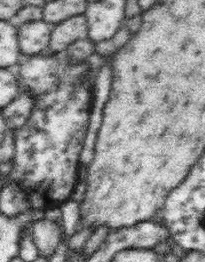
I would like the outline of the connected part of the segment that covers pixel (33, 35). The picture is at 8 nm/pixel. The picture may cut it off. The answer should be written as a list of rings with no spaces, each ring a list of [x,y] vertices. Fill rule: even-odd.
[[[33,21],[17,24],[17,41],[19,51],[23,55],[35,55],[47,50],[50,45],[50,35],[55,25],[47,22]]]

